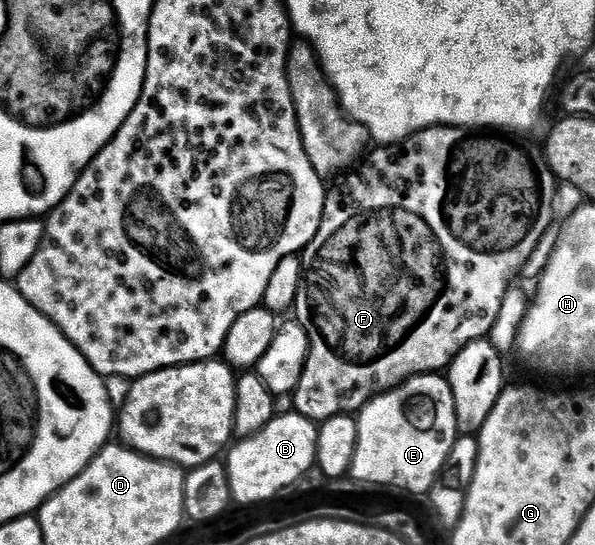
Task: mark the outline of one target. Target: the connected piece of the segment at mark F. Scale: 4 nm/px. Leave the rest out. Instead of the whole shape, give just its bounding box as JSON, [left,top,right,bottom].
[292,125,559,423]

